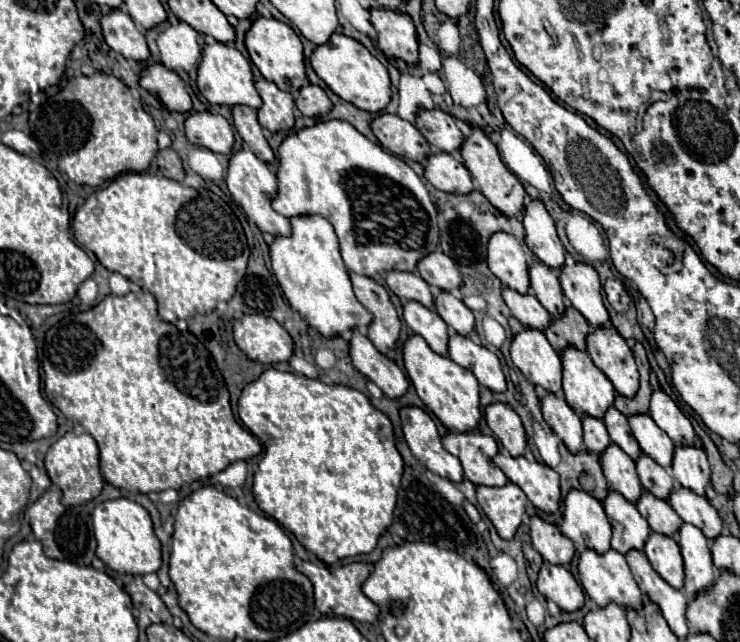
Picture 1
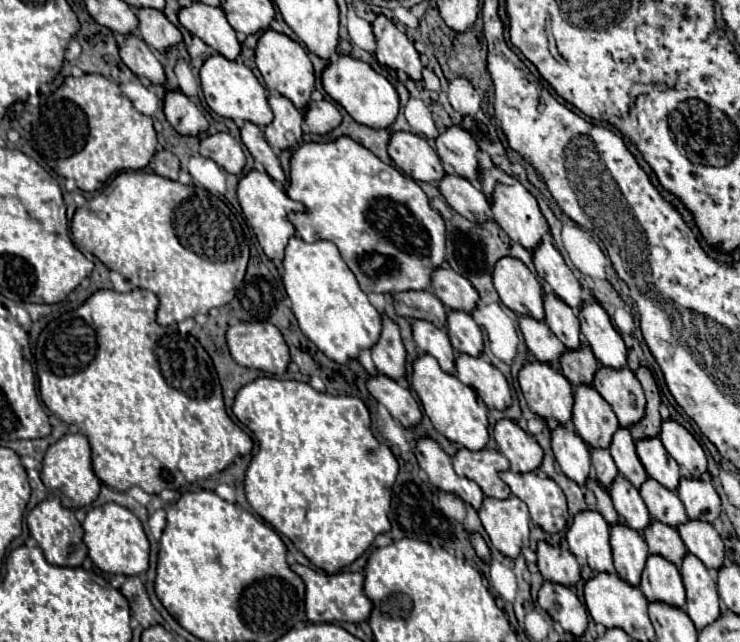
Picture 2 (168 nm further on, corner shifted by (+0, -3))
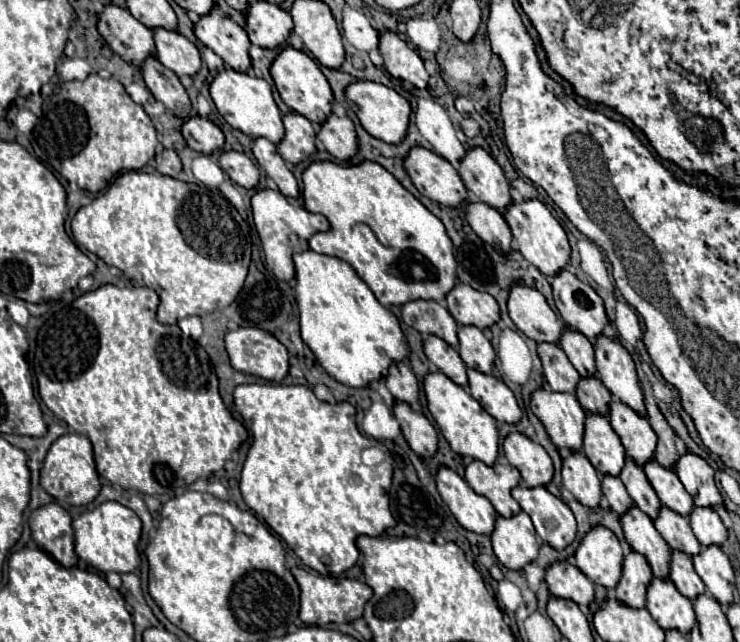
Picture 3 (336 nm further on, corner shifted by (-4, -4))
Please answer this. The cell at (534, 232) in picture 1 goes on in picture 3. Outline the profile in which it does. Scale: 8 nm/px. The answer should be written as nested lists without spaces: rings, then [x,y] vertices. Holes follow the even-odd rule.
[[[560,268],[552,276],[550,286],[564,322],[594,340],[594,336],[598,336],[598,332],[602,332],[608,324],[602,298],[568,268]]]

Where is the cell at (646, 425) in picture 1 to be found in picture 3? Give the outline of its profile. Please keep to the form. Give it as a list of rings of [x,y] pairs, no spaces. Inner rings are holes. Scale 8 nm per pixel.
[[[650,460],[644,464],[644,472],[662,504],[666,504],[668,508],[674,508],[682,516],[690,514],[690,508],[692,508],[690,494],[686,492],[686,488],[682,486],[682,482],[678,480],[678,476],[672,468],[662,466],[656,460]]]

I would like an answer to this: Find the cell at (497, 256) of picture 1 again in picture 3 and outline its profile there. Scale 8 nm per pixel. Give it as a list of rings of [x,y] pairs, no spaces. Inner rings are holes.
[[[512,282],[508,292],[508,312],[520,332],[534,342],[558,342],[562,324],[546,298],[524,282]]]

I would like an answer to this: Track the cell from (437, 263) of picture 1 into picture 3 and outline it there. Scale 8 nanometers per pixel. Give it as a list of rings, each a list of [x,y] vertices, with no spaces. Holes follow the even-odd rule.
[[[458,282],[446,294],[446,304],[458,324],[472,324],[480,330],[492,326],[500,316],[498,304],[490,294],[474,290],[472,286],[462,282]]]

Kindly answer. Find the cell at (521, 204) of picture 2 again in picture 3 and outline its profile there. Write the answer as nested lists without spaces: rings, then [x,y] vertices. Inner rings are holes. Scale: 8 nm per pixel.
[[[534,198],[534,200],[524,200],[520,204],[512,202],[504,210],[504,220],[512,230],[512,236],[516,240],[516,250],[522,252],[522,256],[530,264],[534,264],[544,276],[554,276],[562,266],[568,264],[570,244],[566,232],[540,200]]]

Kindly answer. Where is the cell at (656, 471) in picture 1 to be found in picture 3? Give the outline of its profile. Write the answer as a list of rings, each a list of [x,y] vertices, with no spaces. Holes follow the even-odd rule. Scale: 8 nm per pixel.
[[[660,506],[658,516],[654,518],[654,526],[662,534],[662,538],[668,542],[670,548],[678,548],[686,552],[688,556],[694,556],[700,552],[702,546],[696,540],[686,516],[670,510],[668,506]]]

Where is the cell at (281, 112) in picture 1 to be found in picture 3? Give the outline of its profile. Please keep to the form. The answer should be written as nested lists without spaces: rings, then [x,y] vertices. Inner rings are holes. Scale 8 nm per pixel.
[[[298,112],[284,114],[282,122],[286,132],[284,138],[278,142],[278,154],[290,164],[298,164],[316,150],[314,126],[306,116]]]

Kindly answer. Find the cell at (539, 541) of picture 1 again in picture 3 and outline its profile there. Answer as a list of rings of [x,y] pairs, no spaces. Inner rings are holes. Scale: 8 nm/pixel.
[[[554,562],[546,568],[546,584],[550,594],[558,598],[570,598],[576,604],[588,606],[594,600],[592,580],[570,562]]]

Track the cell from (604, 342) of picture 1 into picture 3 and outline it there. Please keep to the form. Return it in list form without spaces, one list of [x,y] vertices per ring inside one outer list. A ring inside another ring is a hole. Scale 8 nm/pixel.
[[[618,398],[610,402],[608,416],[614,432],[620,436],[622,446],[626,448],[626,454],[632,456],[640,466],[650,462],[654,458],[656,434],[648,418]]]

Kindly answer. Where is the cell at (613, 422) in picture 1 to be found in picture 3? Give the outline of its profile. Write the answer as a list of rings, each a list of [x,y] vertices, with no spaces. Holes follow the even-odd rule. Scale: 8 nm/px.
[[[626,456],[626,464],[620,472],[620,480],[624,482],[632,502],[644,510],[650,518],[654,518],[658,514],[658,508],[660,508],[660,500],[652,488],[652,484],[648,482],[644,470],[640,468],[640,464],[634,462],[634,458]]]

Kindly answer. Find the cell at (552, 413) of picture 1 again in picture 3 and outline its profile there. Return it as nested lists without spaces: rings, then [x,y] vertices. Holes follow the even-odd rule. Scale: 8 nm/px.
[[[574,450],[562,460],[562,484],[578,502],[590,508],[596,508],[600,504],[600,476],[584,452]]]

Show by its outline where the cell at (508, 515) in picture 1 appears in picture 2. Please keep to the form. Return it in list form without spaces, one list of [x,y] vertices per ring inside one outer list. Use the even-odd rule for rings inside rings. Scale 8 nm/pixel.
[[[508,497],[504,501],[500,499],[484,499],[482,511],[480,511],[480,519],[482,525],[490,537],[490,543],[506,557],[516,559],[524,547],[530,545],[530,515],[528,515],[528,507],[518,499],[518,497]]]

